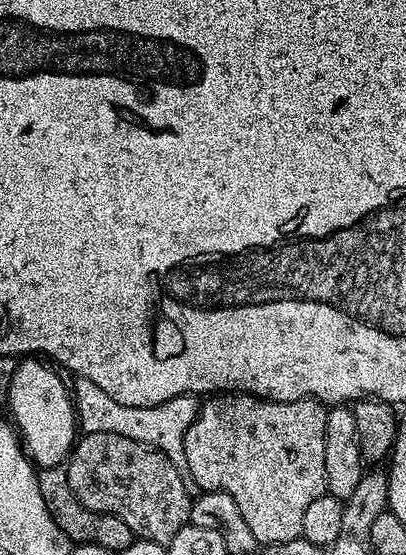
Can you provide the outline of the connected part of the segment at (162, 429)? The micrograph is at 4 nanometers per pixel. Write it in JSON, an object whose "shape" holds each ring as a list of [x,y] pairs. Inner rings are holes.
{"shape":[[[76,376],[71,385],[70,392],[74,397],[75,415],[78,428],[84,434],[122,434],[122,438],[130,438],[134,442],[142,442],[151,448],[157,448],[178,471],[187,473],[186,454],[184,453],[184,439],[186,430],[194,422],[194,418],[200,413],[202,403],[199,395],[179,396],[170,398],[158,406],[122,406],[90,382],[90,378]]]}

